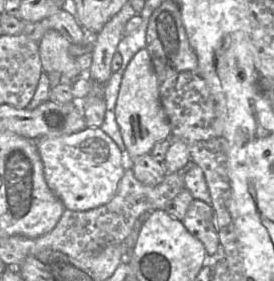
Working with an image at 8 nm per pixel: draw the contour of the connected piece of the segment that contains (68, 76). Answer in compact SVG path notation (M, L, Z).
M49 30L38 44L44 73L59 72L62 76L61 83L72 83L81 76L76 65L76 57L70 53L71 44L74 43L62 34Z

